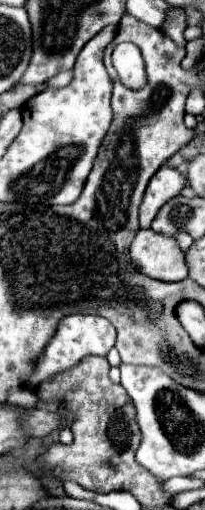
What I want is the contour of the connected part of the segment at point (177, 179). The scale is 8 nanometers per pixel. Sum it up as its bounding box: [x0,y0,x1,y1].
[139,165,185,229]

